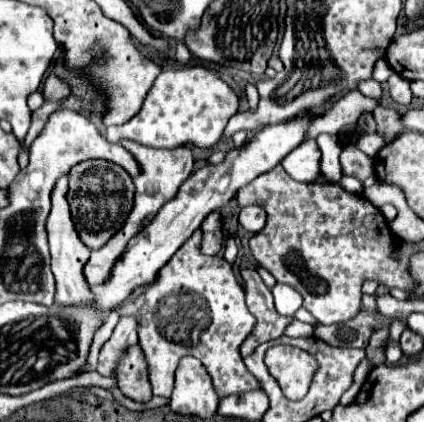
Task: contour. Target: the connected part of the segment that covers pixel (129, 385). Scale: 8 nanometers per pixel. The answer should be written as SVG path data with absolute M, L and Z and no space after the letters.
M139 345L127 347L119 357L115 367L117 387L131 397L133 401L149 401L151 399L151 385L147 383L147 361L143 359L143 351Z

